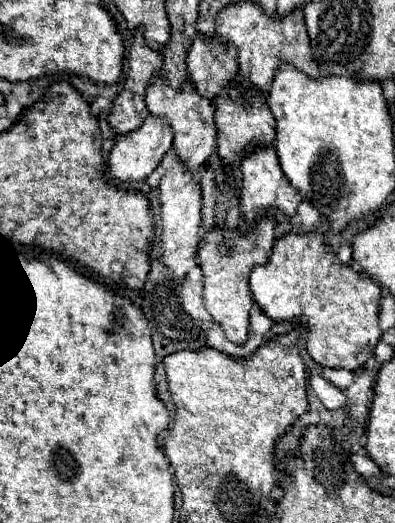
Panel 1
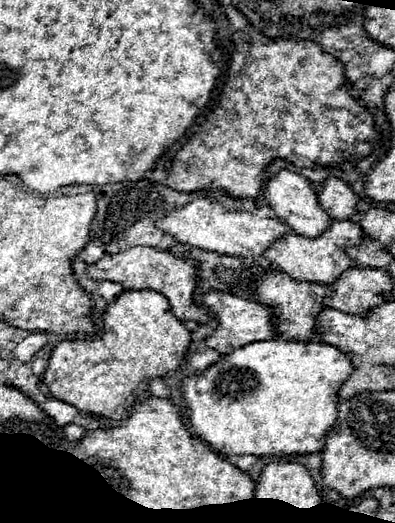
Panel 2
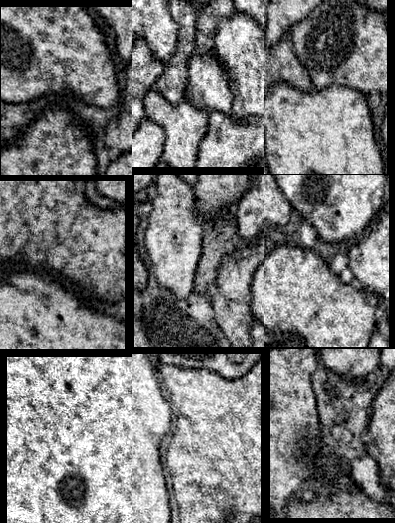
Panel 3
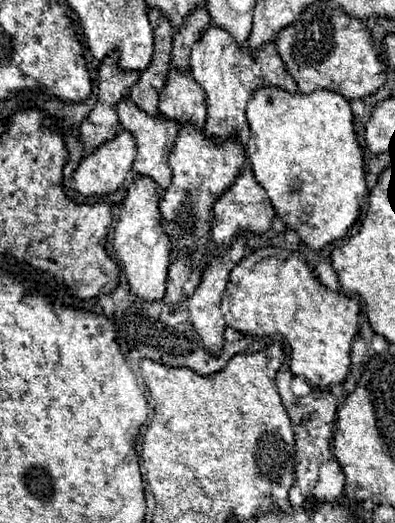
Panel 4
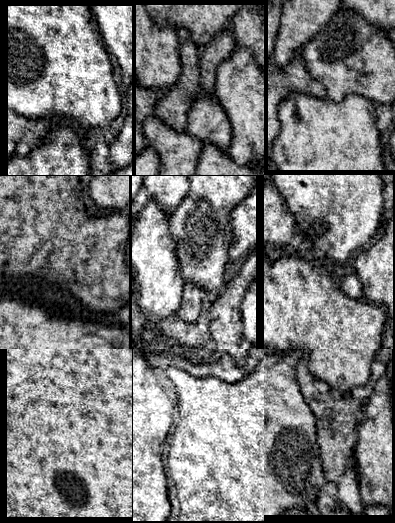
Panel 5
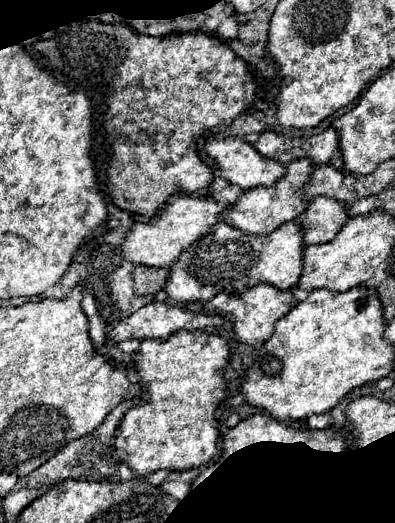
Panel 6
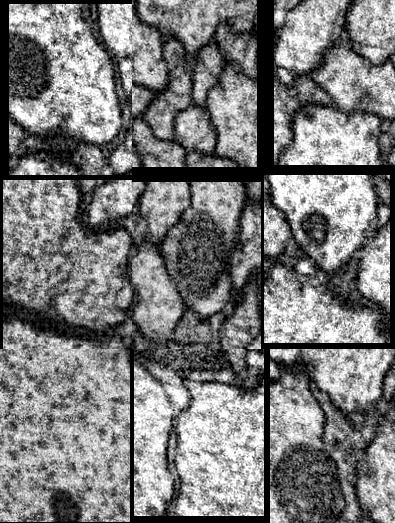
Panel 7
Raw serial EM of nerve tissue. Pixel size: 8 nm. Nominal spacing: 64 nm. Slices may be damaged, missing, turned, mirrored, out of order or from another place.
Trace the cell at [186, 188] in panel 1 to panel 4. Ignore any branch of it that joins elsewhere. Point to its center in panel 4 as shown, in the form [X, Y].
[144, 248]

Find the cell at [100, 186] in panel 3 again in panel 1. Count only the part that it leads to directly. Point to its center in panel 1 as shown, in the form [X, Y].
[134, 157]

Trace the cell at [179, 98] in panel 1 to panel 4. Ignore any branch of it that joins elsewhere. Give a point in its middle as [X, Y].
[155, 136]

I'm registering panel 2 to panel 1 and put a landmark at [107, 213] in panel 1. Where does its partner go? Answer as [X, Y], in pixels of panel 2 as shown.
[248, 164]

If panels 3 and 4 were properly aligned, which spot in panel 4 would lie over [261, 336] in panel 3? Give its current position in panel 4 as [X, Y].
[234, 334]

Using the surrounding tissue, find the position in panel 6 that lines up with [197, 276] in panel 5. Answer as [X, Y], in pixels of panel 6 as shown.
[189, 273]

